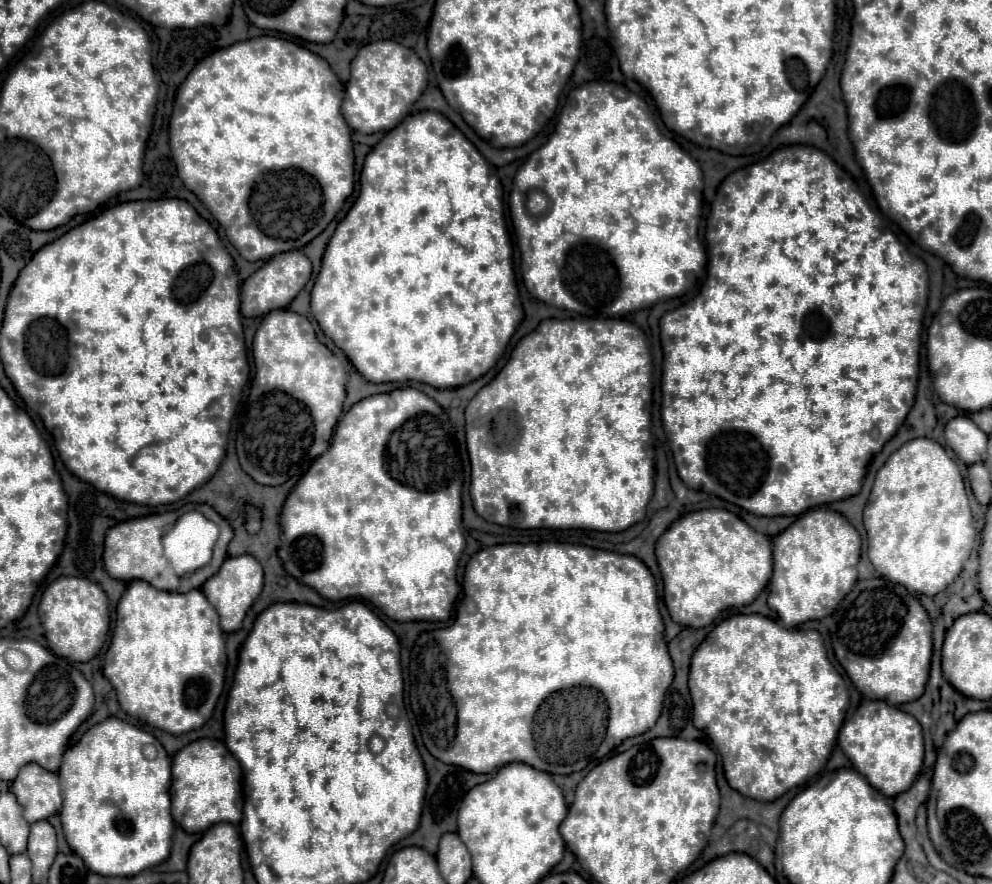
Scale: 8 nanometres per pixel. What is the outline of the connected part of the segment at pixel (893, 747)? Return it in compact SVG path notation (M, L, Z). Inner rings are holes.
M866 700L858 706L850 720L844 722L838 734L838 744L854 764L854 768L882 794L896 796L912 786L916 780L922 758L924 758L924 738L918 720L886 702Z

